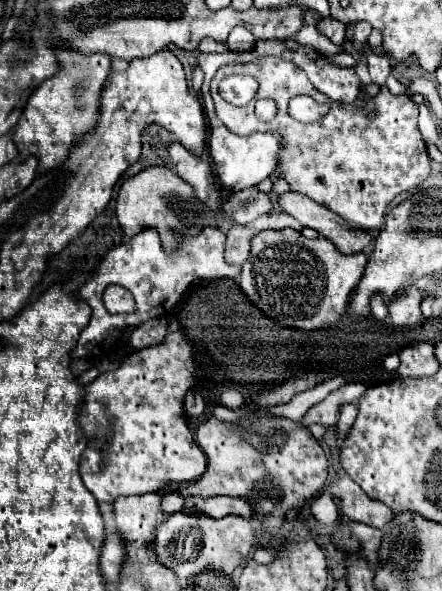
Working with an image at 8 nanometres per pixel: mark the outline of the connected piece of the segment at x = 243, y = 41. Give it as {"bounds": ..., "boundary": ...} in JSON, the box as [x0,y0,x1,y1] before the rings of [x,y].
{"bounds":[226,26,256,52],"boundary":[[[236,26],[230,34],[228,34],[228,40],[226,40],[228,48],[234,50],[234,52],[250,52],[256,44],[256,38],[250,34],[250,30],[242,28],[242,26]]]}

